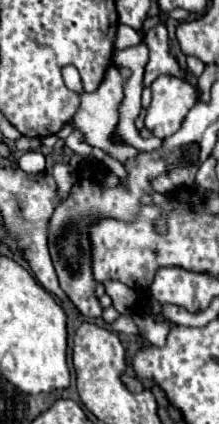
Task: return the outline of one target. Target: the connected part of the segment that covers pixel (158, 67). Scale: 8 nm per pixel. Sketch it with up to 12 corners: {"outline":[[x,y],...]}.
{"outline":[[151,28],[143,44],[149,48],[143,86],[161,74],[187,80],[169,50],[167,28]]}

